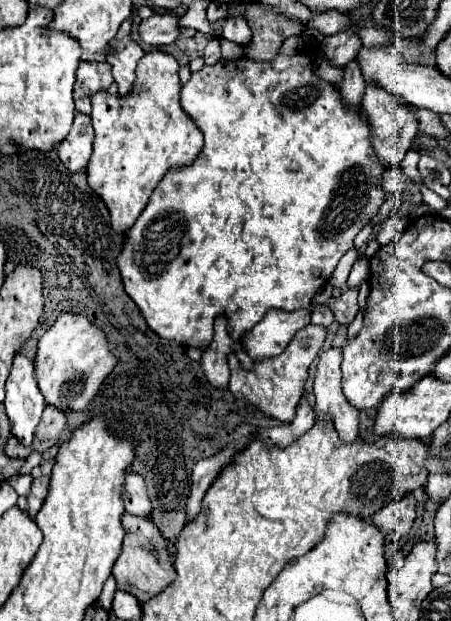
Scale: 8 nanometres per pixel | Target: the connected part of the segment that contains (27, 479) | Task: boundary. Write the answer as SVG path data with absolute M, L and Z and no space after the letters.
M13 476L9 479L10 485L17 491L19 496L27 496L31 489L33 477L27 476Z

